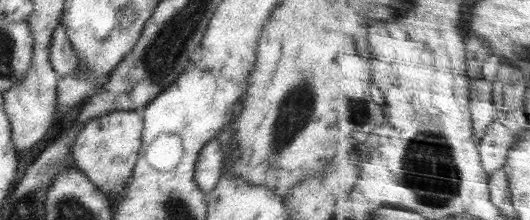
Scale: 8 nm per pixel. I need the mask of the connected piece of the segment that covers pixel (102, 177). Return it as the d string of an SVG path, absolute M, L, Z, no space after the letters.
M112 110L90 118L75 137L72 146L73 166L85 173L105 194L120 192L121 196L138 159L143 127L144 119L135 110Z

